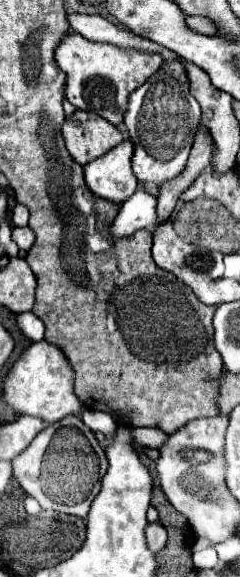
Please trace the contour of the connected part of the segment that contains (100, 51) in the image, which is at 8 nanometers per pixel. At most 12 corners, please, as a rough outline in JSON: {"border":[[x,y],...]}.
{"border":[[78,32],[54,58],[64,98],[110,120],[164,62]]}

